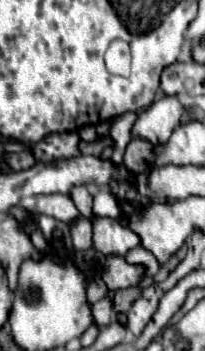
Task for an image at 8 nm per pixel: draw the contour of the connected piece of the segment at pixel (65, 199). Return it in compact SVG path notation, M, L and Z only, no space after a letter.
M37 194L33 210L37 214L45 214L55 220L61 220L69 226L75 226L77 218L81 216L77 206L73 204L73 200L67 194Z

